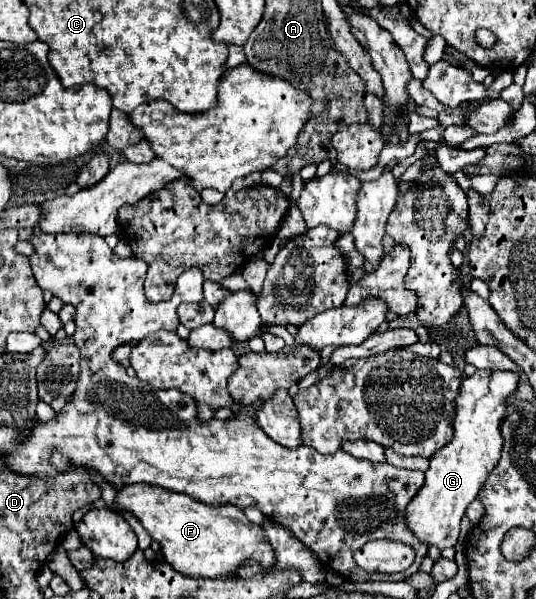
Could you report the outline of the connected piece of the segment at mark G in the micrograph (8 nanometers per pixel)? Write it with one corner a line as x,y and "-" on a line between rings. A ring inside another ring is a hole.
478,369
472,377
466,377
466,383
462,383
456,397
454,437
430,457
426,481
406,507
406,525
418,541
438,549
454,547
466,507
476,499
490,469
500,457
504,443
500,423
506,417
508,397
516,393
518,381
520,375
516,371

